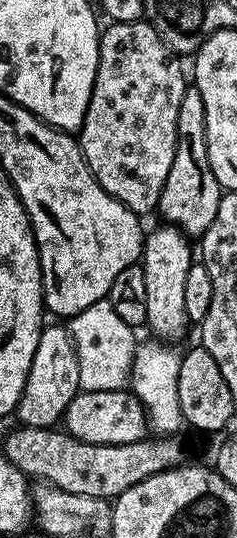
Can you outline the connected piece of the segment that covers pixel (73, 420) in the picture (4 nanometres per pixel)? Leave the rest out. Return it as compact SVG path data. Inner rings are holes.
M127 388L77 393L70 407L66 407L62 425L70 436L82 443L102 443L103 445L143 441L150 433L148 412L144 410L144 405L136 398L136 394Z

